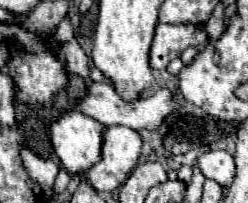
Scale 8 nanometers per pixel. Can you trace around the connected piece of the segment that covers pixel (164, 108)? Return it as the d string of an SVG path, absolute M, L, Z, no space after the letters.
M91 83L85 91L85 95L77 101L77 111L81 111L87 117L93 117L95 121L99 121L101 125L109 127L109 125L125 125L125 127L133 127L137 131L141 129L157 129L159 123L171 115L175 111L175 101L171 99L169 89L159 89L155 95L147 97L147 99L137 99L135 103L125 103L111 85L107 83Z

